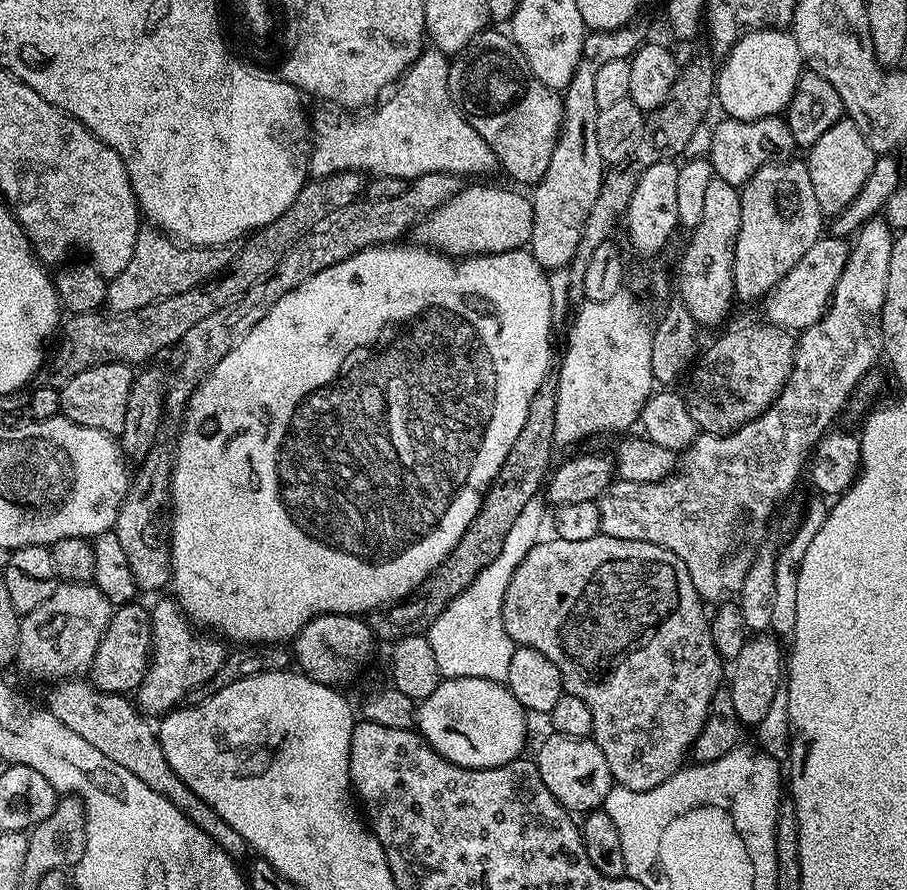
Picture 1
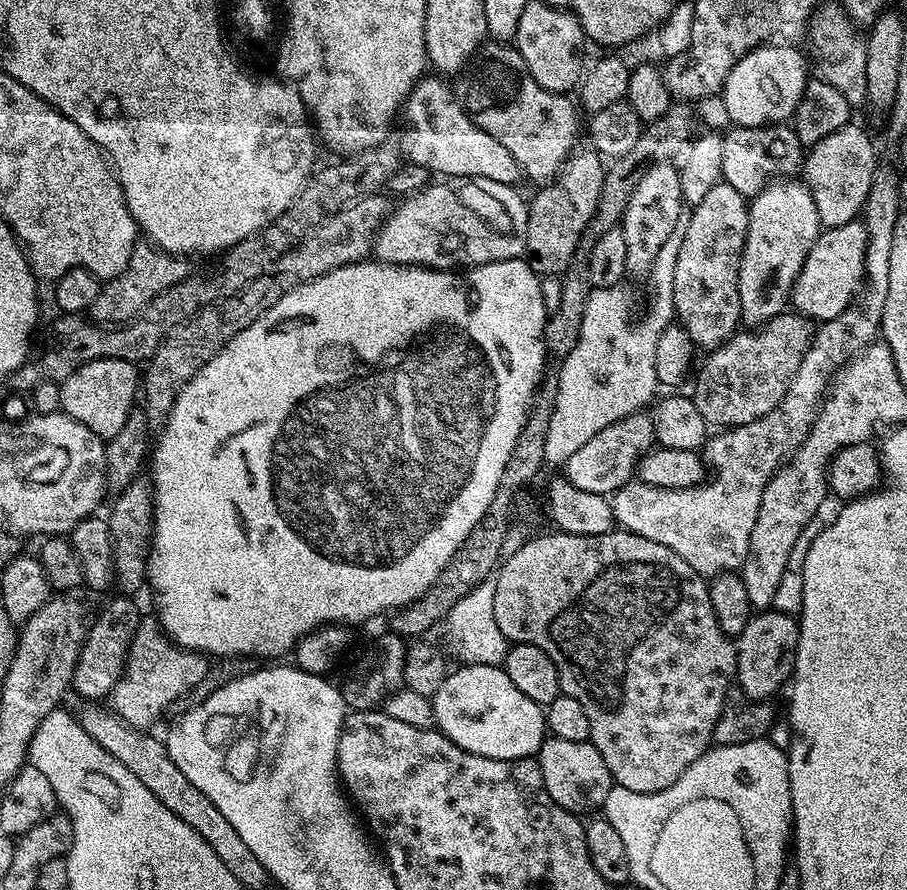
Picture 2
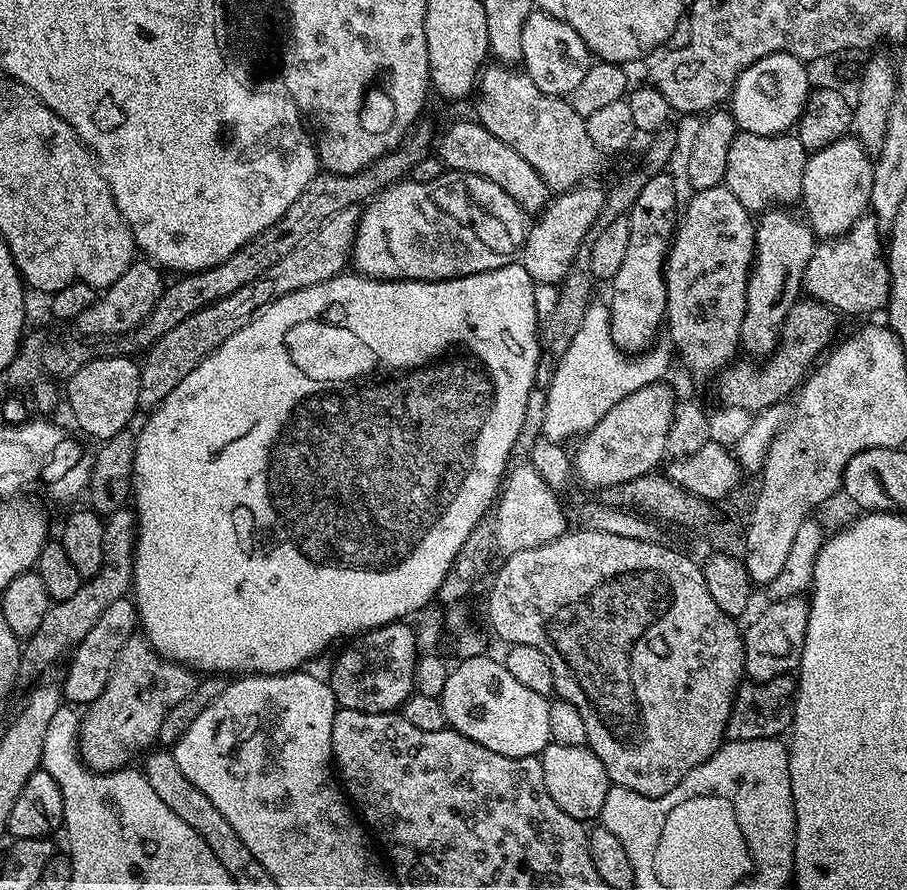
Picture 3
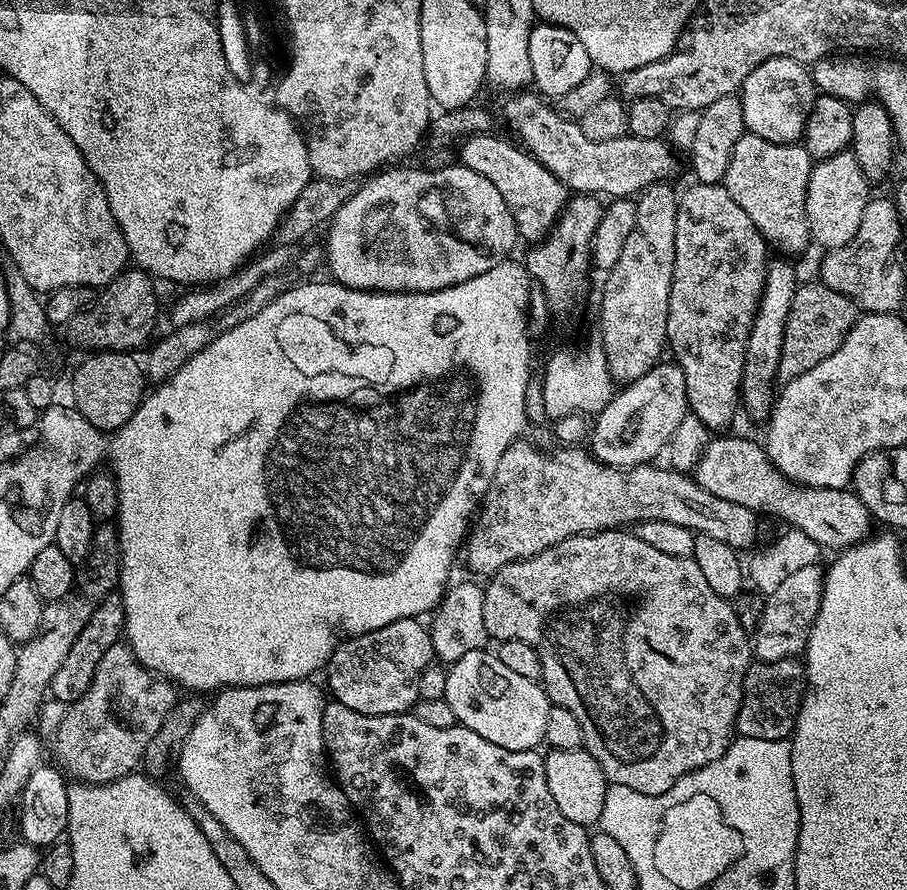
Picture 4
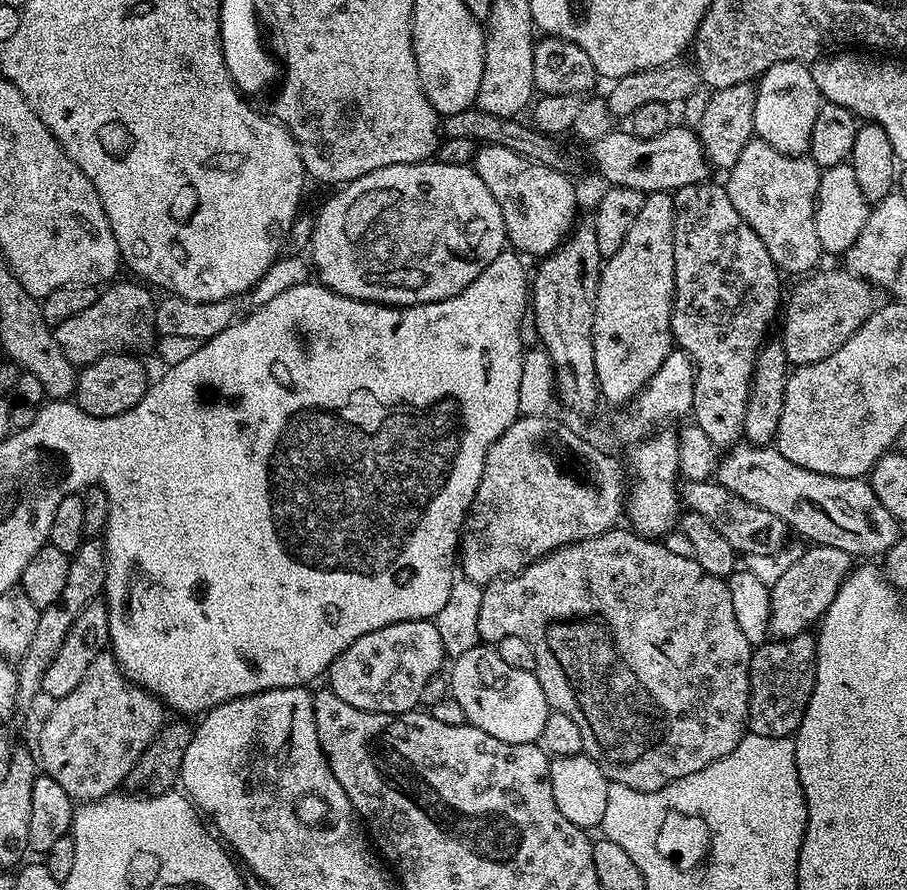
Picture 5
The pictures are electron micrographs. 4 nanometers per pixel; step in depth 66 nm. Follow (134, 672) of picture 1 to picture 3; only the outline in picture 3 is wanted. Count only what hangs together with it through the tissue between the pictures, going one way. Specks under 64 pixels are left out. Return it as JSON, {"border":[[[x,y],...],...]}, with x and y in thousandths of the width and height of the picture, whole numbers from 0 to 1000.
{"border":[[[144,673],[121,676],[108,699],[99,703],[99,712],[95,712],[95,717],[90,717],[90,721],[77,734],[77,740],[74,743],[75,756],[72,757],[71,764],[68,763],[68,782],[76,792],[96,793],[106,788],[108,780],[112,780],[117,766],[123,761],[123,751],[132,738],[132,731],[147,718],[149,710],[146,709],[151,709],[151,706],[150,680]]]}

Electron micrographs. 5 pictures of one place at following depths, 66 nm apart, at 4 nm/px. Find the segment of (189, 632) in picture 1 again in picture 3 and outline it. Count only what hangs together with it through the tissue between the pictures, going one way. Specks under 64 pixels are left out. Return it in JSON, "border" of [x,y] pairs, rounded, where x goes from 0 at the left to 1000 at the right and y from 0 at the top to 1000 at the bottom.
{"border":[[[158,717],[142,719],[132,731],[112,780],[92,797],[86,844],[93,860],[103,867],[126,867],[138,862],[149,845],[166,842],[173,835],[186,796],[214,776],[217,767],[213,752],[182,742]]]}

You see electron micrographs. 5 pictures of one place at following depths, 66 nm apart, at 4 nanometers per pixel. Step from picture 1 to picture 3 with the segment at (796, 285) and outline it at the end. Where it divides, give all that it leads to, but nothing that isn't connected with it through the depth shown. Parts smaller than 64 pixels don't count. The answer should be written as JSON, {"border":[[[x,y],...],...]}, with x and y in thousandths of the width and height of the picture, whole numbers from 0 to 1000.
{"border":[[[954,240],[946,244],[935,261],[901,273],[889,299],[885,327],[894,336],[905,337],[926,353],[974,347],[982,330],[982,308],[977,291],[977,270],[974,264],[970,266],[970,260],[970,248]]]}

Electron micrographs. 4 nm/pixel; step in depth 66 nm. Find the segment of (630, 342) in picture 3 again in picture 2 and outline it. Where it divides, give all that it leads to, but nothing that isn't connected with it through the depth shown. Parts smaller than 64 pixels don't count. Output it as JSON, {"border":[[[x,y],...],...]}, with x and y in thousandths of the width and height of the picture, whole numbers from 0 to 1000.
{"border":[[[744,183],[721,184],[712,191],[712,196],[708,196],[703,209],[699,209],[699,218],[695,218],[695,231],[690,231],[686,248],[690,263],[690,299],[693,303],[717,301],[725,281],[733,275],[734,267],[741,262],[749,237],[755,231],[750,191]]]}

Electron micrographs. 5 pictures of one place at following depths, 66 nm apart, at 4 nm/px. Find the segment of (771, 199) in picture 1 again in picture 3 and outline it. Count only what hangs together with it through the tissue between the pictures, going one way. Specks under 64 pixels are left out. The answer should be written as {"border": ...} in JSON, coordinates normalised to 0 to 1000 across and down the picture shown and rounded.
{"border":[[[857,231],[839,242],[834,252],[834,290],[822,326],[822,357],[818,360],[816,389],[837,402],[851,399],[860,385],[860,367],[871,344],[884,333],[889,299],[897,285],[902,270],[890,246],[878,244],[873,236]]]}

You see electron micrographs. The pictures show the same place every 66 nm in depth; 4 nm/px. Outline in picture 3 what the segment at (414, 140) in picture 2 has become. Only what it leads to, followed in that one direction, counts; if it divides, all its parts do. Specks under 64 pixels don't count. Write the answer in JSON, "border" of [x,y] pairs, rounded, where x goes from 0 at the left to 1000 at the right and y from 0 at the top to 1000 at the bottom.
{"border":[[[507,135],[504,139],[496,140],[491,148],[488,146],[484,149],[483,174],[490,181],[491,190],[534,198],[540,204],[553,209],[553,213],[558,213],[558,218],[562,218],[562,222],[567,222],[567,227],[571,227],[571,231],[580,240],[599,238],[605,227],[606,217],[593,191],[589,191],[589,187],[584,187],[584,182],[580,182],[580,178],[576,178],[571,169],[558,164],[553,155],[545,155],[540,146],[517,135]]]}

